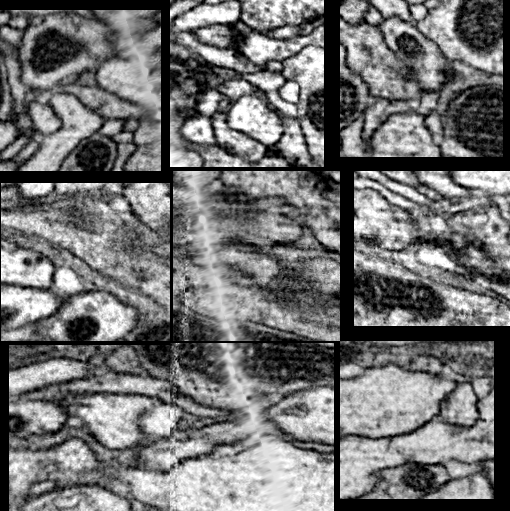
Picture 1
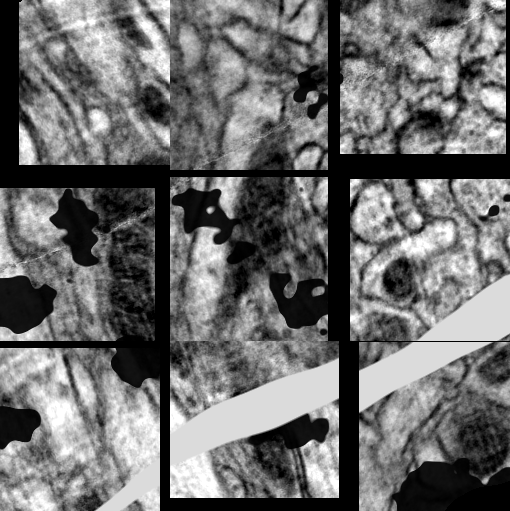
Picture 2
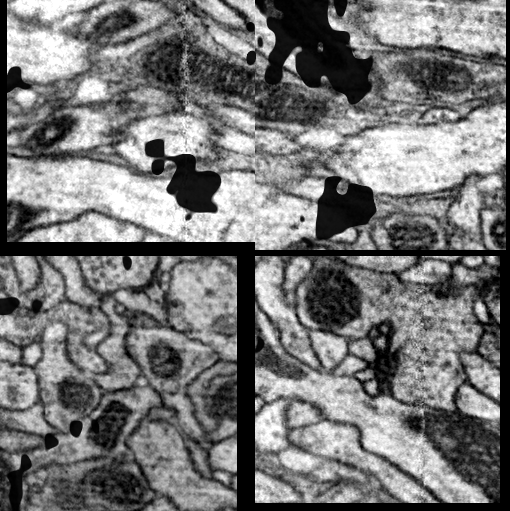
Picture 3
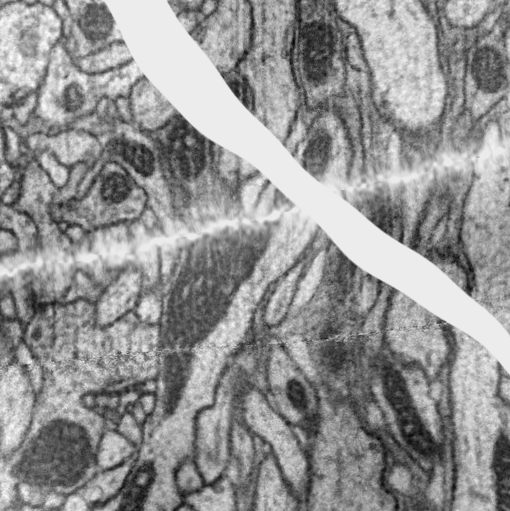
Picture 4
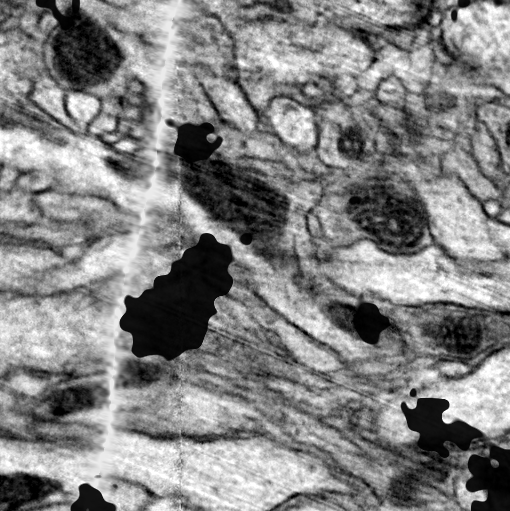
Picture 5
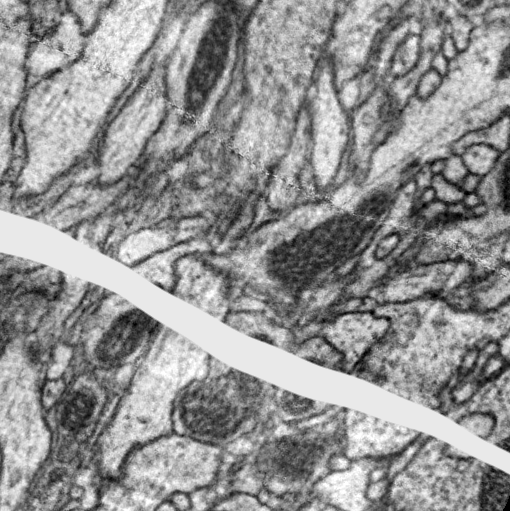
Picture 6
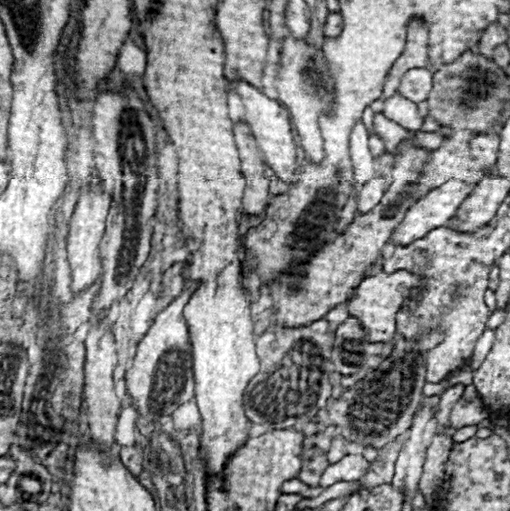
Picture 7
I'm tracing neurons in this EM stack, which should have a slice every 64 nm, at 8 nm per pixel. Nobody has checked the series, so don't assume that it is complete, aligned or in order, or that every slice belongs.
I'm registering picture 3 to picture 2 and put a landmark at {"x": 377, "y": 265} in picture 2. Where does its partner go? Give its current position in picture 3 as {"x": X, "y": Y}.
{"x": 52, "y": 406}

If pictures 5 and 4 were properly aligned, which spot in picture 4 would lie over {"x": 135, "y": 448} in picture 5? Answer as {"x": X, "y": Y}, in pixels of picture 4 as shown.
{"x": 466, "y": 362}

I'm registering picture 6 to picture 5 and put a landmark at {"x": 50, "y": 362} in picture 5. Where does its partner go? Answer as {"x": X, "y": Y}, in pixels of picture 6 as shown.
{"x": 266, "y": 8}

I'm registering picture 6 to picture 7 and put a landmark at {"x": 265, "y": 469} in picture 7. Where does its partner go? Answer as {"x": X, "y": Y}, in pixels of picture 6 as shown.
{"x": 162, "y": 468}

